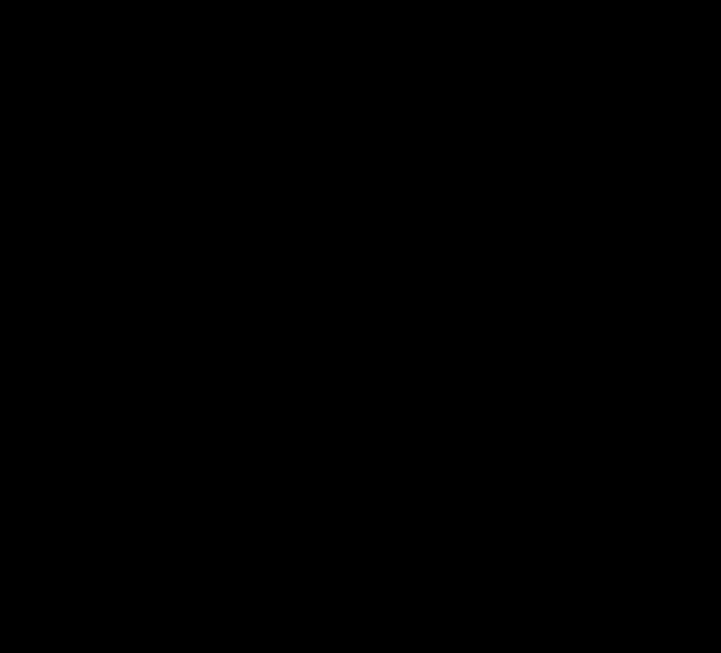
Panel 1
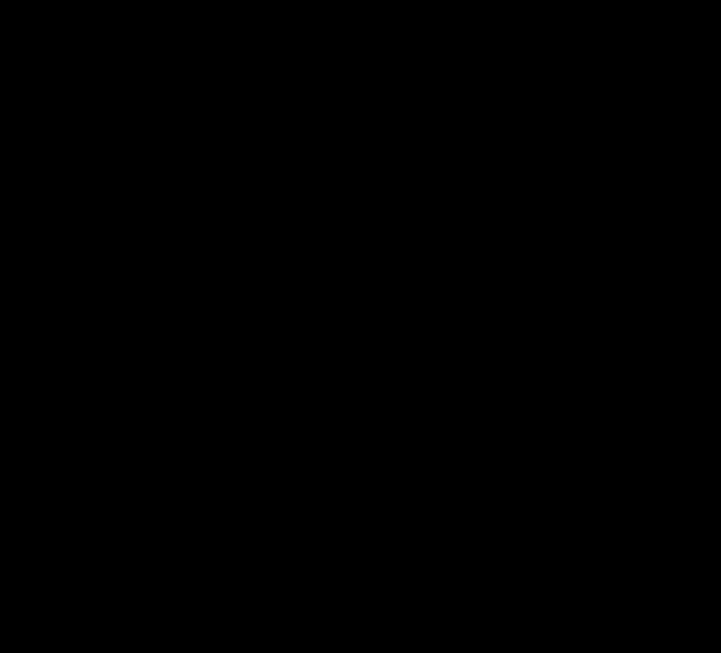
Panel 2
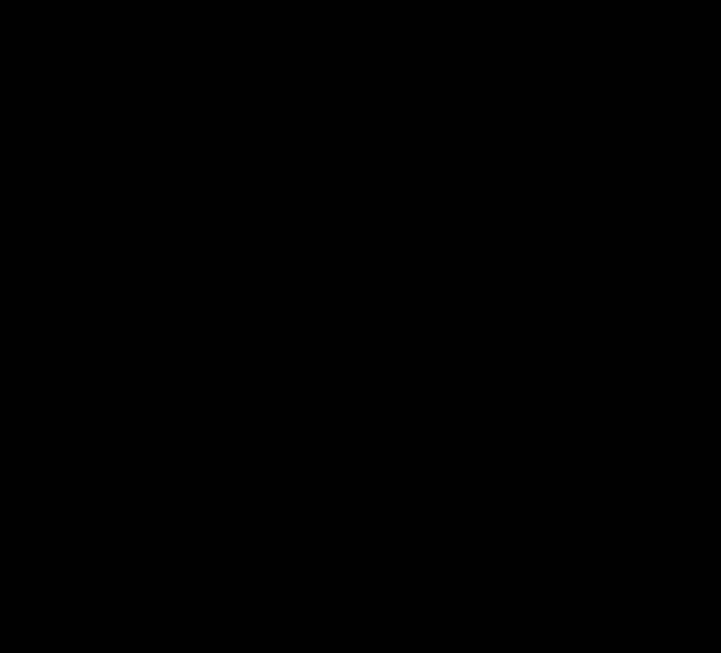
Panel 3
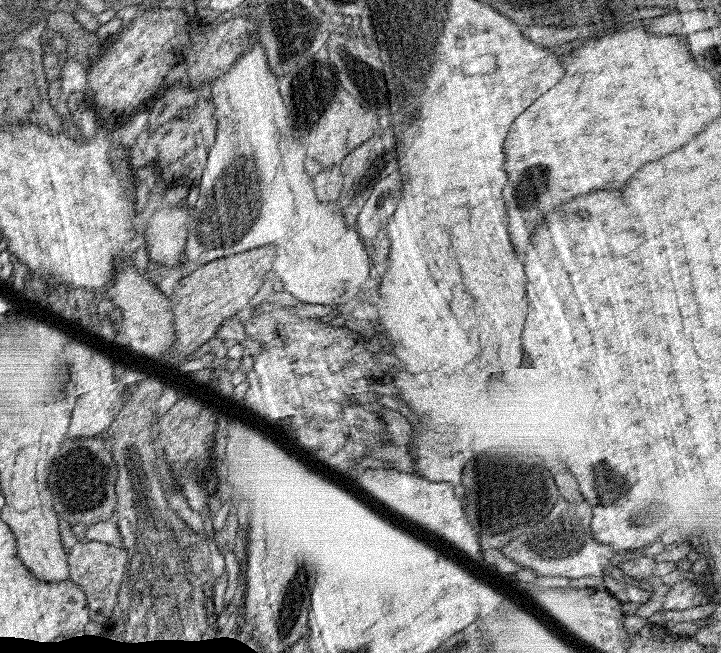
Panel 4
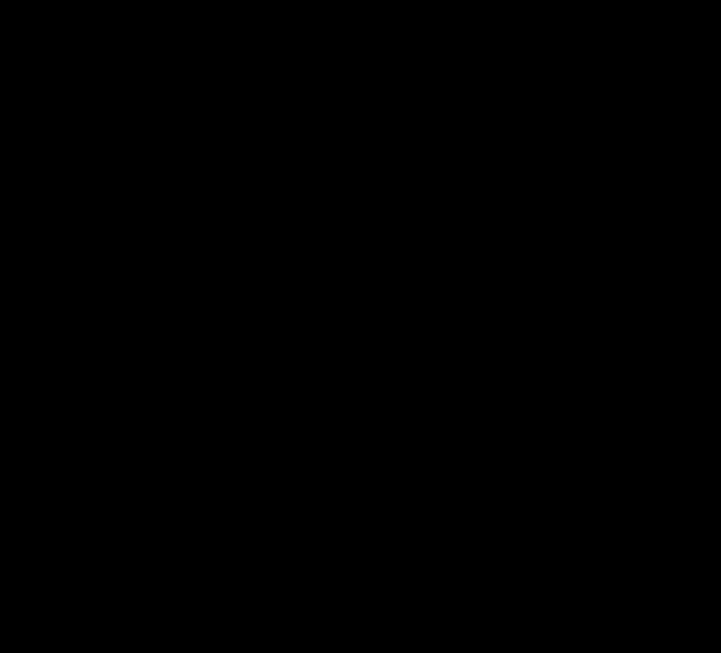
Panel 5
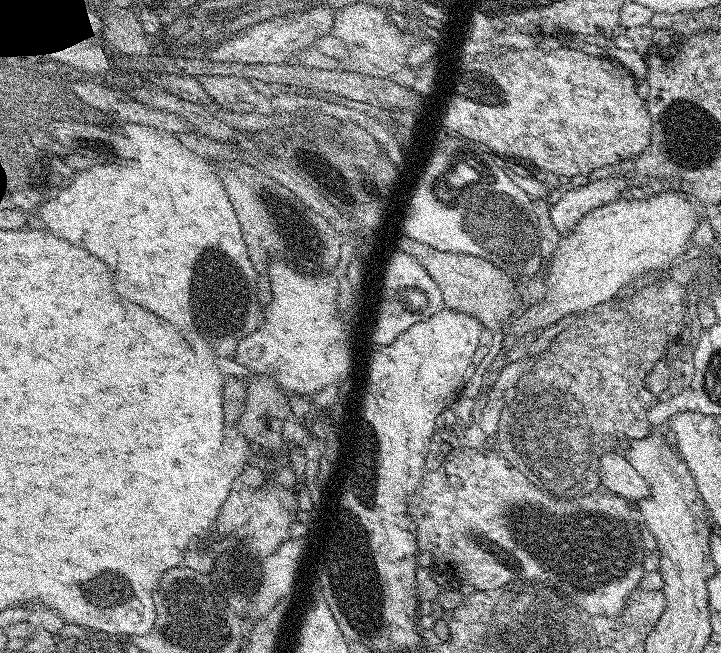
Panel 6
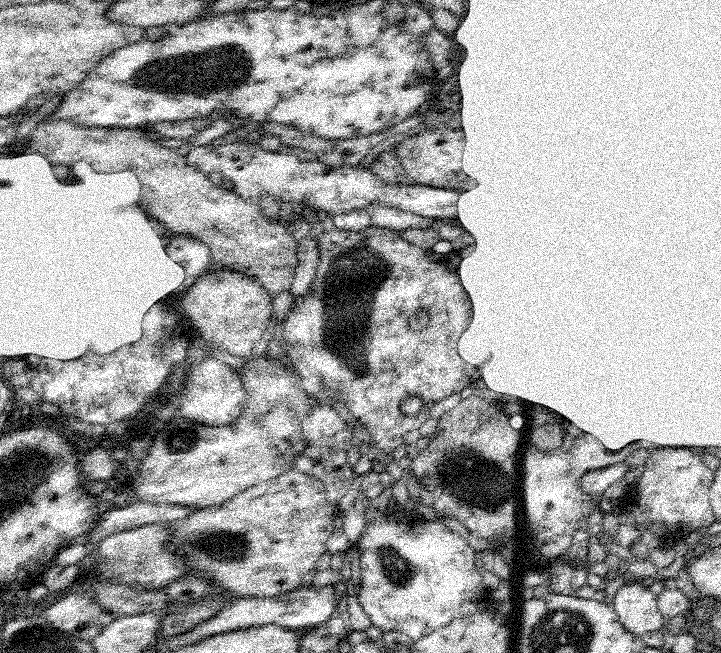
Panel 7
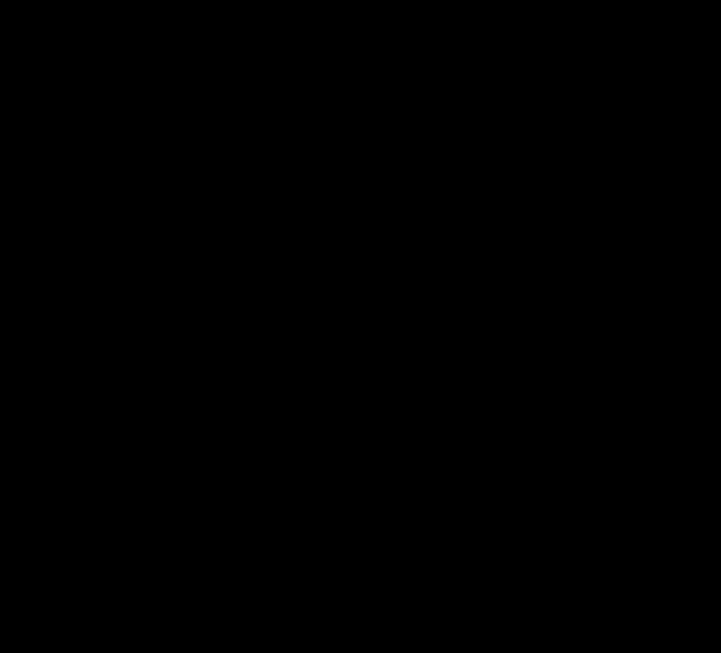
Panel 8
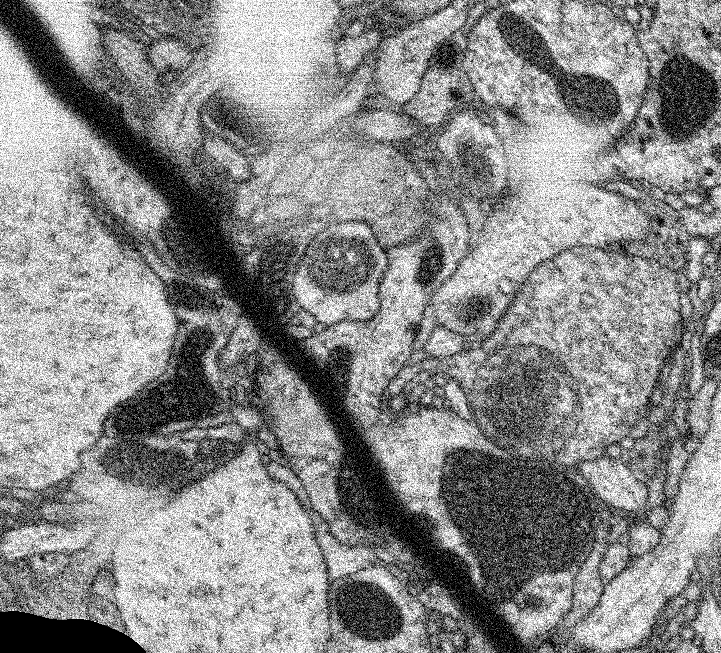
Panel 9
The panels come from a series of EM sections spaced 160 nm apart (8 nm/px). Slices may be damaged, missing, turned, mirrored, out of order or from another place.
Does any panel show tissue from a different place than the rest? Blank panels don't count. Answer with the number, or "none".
7

